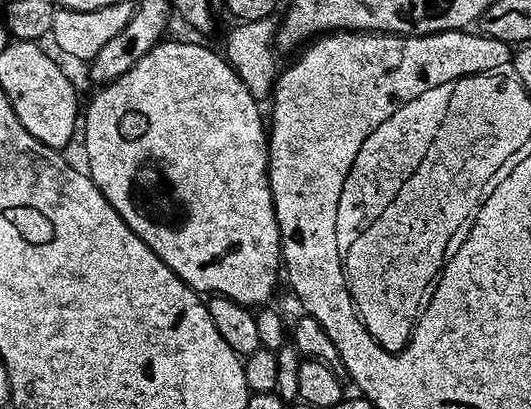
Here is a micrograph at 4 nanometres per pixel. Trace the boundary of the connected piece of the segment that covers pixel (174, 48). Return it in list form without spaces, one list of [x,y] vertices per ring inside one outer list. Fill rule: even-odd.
[[[163,41],[154,46],[128,73],[124,73],[120,78],[113,79],[111,83],[99,86],[98,91],[90,99],[90,104],[85,104],[84,121],[86,117],[86,163],[88,174],[95,188],[101,193],[102,198],[120,213],[120,217],[128,226],[130,226],[137,238],[141,239],[145,246],[149,247],[151,252],[159,255],[170,268],[184,280],[189,287],[194,288],[199,293],[209,293],[211,296],[222,296],[232,301],[242,304],[243,307],[254,309],[259,305],[266,305],[271,302],[270,298],[274,295],[274,286],[280,283],[280,272],[282,265],[282,234],[276,221],[276,209],[274,208],[274,198],[270,188],[270,169],[268,166],[268,131],[264,126],[264,115],[258,112],[260,103],[253,99],[252,94],[245,87],[245,82],[240,78],[233,67],[226,61],[219,52],[214,52],[212,48],[205,47],[202,43],[169,43]],[[122,115],[142,115],[146,119],[146,127],[142,127],[142,135],[122,135]],[[142,159],[162,159],[162,167],[166,167],[166,175],[170,175],[170,183],[174,183],[174,191],[178,191],[178,199],[186,203],[186,227],[182,231],[166,231],[166,227],[150,227],[150,219],[142,219],[138,211],[134,211],[134,203],[130,203],[130,175],[134,175],[134,167],[142,163]]]

